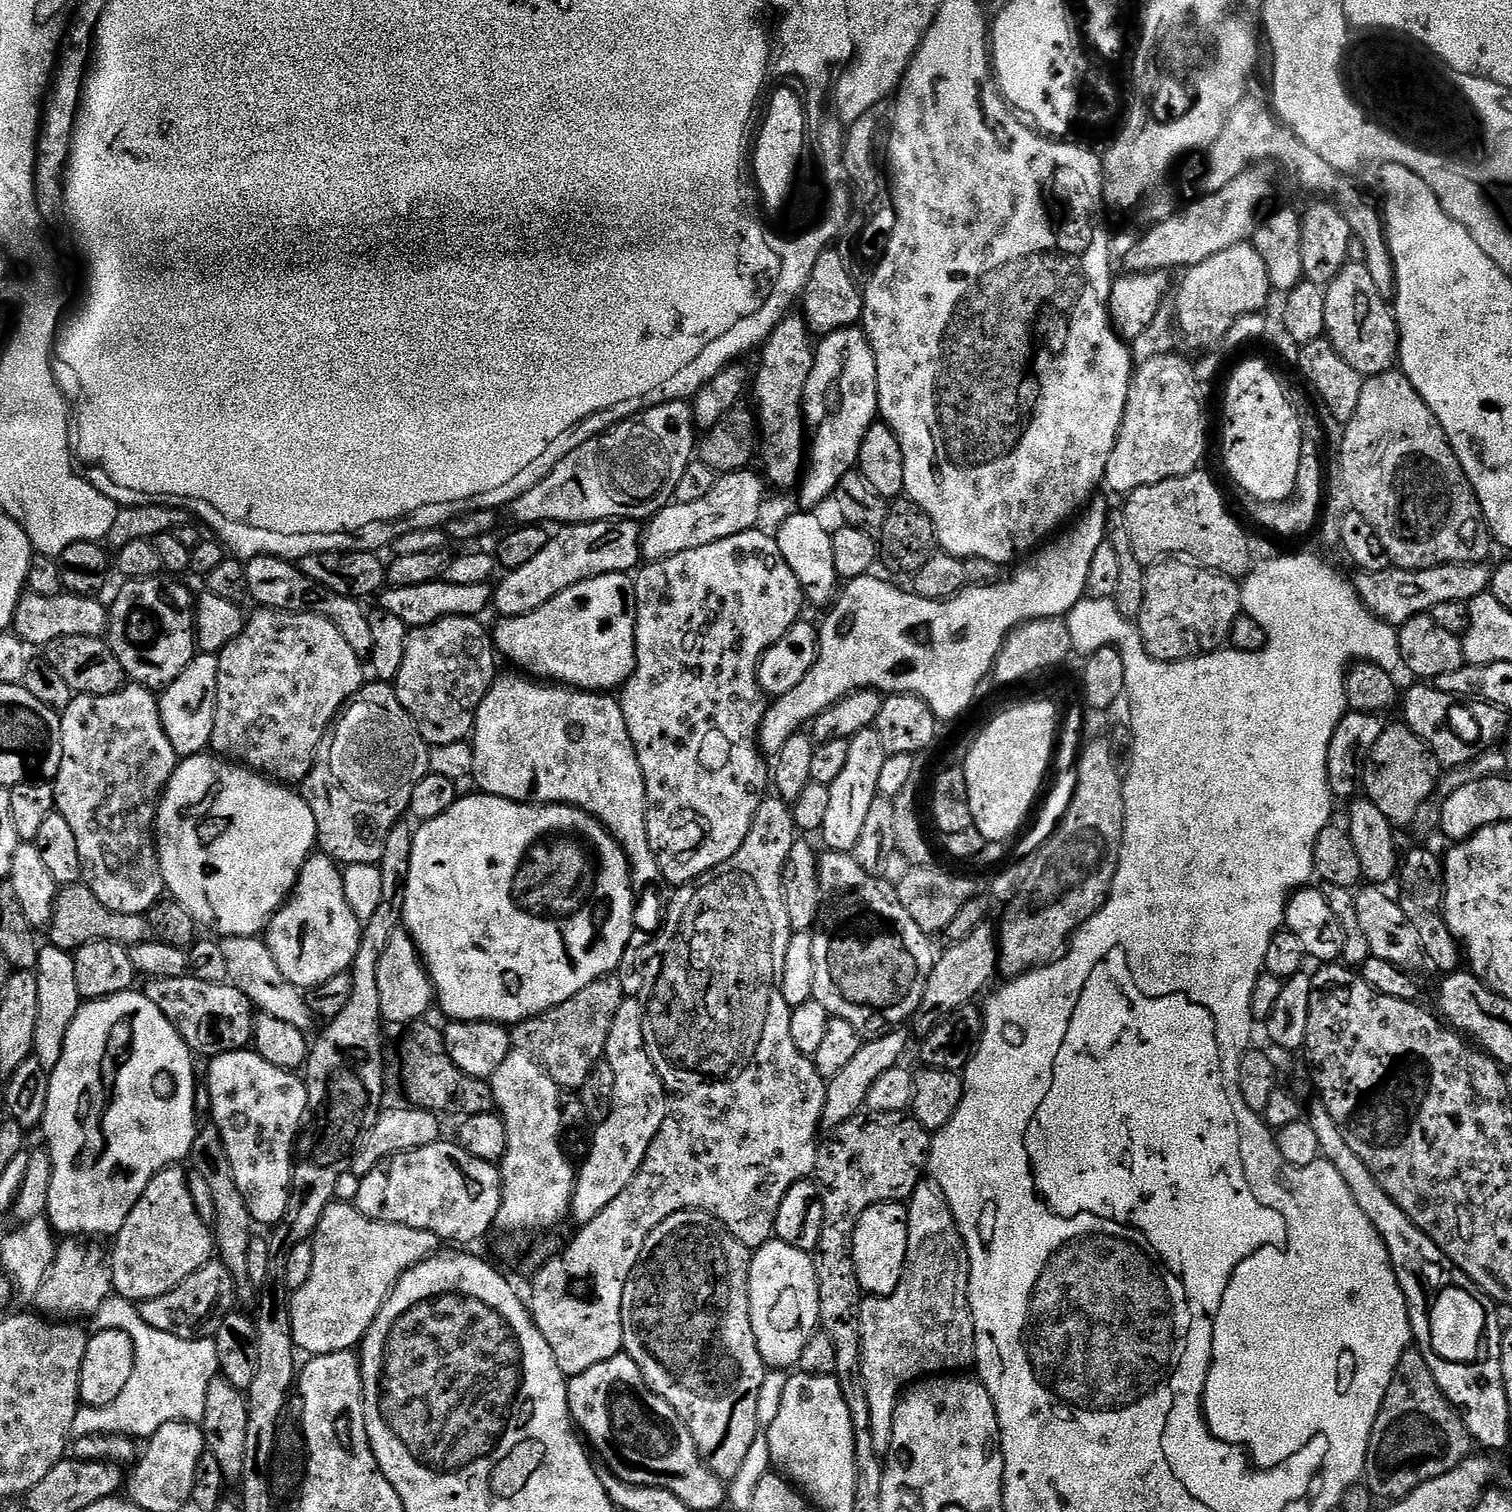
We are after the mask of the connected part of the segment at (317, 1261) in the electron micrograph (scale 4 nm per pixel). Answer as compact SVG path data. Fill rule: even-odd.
M333 1202L322 1214L310 1243L314 1250L314 1270L310 1270L306 1286L291 1293L290 1307L296 1347L301 1353L308 1352L307 1355L313 1357L353 1351L370 1330L378 1310L382 1310L402 1274L433 1255L441 1247L442 1241L439 1236L426 1230L371 1220L358 1211L355 1203Z

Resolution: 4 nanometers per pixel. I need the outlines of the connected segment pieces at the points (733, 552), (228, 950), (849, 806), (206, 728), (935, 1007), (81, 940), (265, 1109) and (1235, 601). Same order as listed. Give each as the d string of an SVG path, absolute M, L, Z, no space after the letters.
M751 530L749 532L734 534L732 537L722 538L721 541L710 542L708 545L698 546L697 549L686 550L684 553L667 556L664 560L648 562L643 565L635 573L636 582L636 669L632 672L632 677L628 679L627 684L623 685L622 691L619 693L620 709L626 718L626 726L628 733L632 739L632 745L636 751L638 762L642 766L642 774L646 782L646 794L648 795L648 837L650 838L650 846L652 853L658 858L658 866L660 867L660 875L665 881L669 880L672 886L688 884L691 880L697 880L702 874L706 874L710 870L717 868L722 862L726 862L738 850L738 846L742 846L742 842L746 838L746 834L750 834L750 826L754 822L754 814L758 814L758 806L766 798L767 790L770 788L770 764L762 755L762 749L758 743L758 733L760 731L760 723L764 720L764 710L766 707L766 697L760 689L760 682L756 677L756 671L760 665L760 657L764 651L770 646L774 646L774 642L778 642L778 638L782 638L782 634L786 634L786 630L790 630L790 626L794 626L796 621L801 619L804 606L806 607L805 587L800 584L798 577L795 576L794 570L787 564L786 558L779 548L779 542L771 535L763 536L759 530Z
M229 936L220 940L222 954L226 958L228 979L249 999L263 1015L282 1018L282 1022L290 1022L305 1030L311 1029L314 1017L310 1006L304 1000L304 992L288 980L278 970L278 962L274 962L274 954L270 954L267 943L254 936Z
M875 727L862 729L856 736L851 737L849 744L849 761L846 762L842 774L838 774L838 778L834 778L834 782L828 785L830 790L830 807L826 814L822 837L824 836L825 845L823 847L825 849L852 854L855 853L858 846L858 838L862 838L862 830L866 826L866 818L870 818L870 805L874 803L874 798L880 791L878 778L882 778L882 766L889 754L882 746L882 738L878 738Z
M198 654L170 682L168 687L159 693L160 717L166 736L174 746L177 757L199 756L211 745L214 726L216 725L216 695L218 694L219 655Z
M986 922L970 934L970 938L958 940L947 945L949 948L944 953L935 957L932 973L926 982L926 994L922 994L921 1009L924 1013L917 1015L914 1025L920 1034L927 1034L936 1027L939 1014L956 1012L962 1006L973 1003L976 995L992 980L992 975L997 975L1000 962L1000 945L998 943L998 932L991 923Z
M86 884L67 885L57 893L48 931L51 938L49 941L53 947L71 952L90 941L114 941L129 948L153 939L152 927L145 915L122 914L110 910L102 902L98 902L97 896Z
M255 1050L222 1053L220 1056L211 1057L207 1061L207 1064L208 1081L206 1081L206 1087L209 1090L210 1096L209 1109L210 1114L212 1114L211 1123L219 1130L222 1142L226 1146L226 1154L230 1158L230 1166L234 1170L234 1182L238 1182L238 1191L242 1193L242 1198L246 1198L246 1206L250 1210L253 1221L257 1225L269 1224L269 1226L275 1226L283 1221L286 1210L288 1209L288 1203L290 1202L294 1145L297 1143L302 1131L302 1125L308 1116L308 1087L304 1085L303 1079L295 1071L279 1068L278 1066L270 1066L270 1062L266 1062L266 1058L259 1056Z
M1184 558L1156 562L1146 572L1146 598L1138 617L1146 650L1159 660L1191 660L1223 649L1246 597L1233 577Z

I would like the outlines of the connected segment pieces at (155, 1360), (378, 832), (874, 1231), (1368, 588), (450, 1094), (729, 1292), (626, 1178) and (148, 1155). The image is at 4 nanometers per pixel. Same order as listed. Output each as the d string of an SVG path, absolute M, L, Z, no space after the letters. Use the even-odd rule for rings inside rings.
M112 1294L92 1317L97 1331L118 1329L131 1336L136 1357L130 1378L122 1394L114 1402L101 1408L81 1406L74 1418L73 1433L111 1434L137 1438L151 1438L166 1422L175 1420L203 1421L206 1414L206 1394L210 1382L220 1371L216 1341L212 1338L175 1336L172 1332L154 1330L141 1319L137 1305Z
M384 682L379 687L384 695L361 690L343 709L331 729L326 747L312 766L312 773L302 784L302 795L314 814L319 847L344 866L379 865L390 830L401 823L403 816L400 815L408 812L414 786L418 786L418 782L422 782L422 778L429 773L430 745L424 741L419 724L398 702L391 683Z
M903 1203L875 1204L858 1218L858 1226L852 1235L852 1261L856 1267L856 1277L861 1289L868 1296L889 1296L894 1294L904 1276L904 1263L908 1253L908 1210Z
M1487 563L1443 564L1437 568L1398 568L1390 567L1381 572L1365 572L1359 577L1358 588L1369 608L1377 618L1393 626L1403 626L1410 618L1431 613L1434 606L1442 602L1471 602L1475 596L1489 591L1492 582L1492 568Z
M421 1018L407 1029L408 1037L404 1040L404 1049L400 1052L400 1064L404 1067L404 1092L408 1095L409 1105L426 1108L429 1112L445 1114L449 1112L455 1118L496 1112L496 1099L492 1093L492 1085L488 1080L479 1080L466 1075L458 1066L454 1066L454 1058L446 1050L444 1033L439 1027L427 1024Z
M693 1210L690 1212L679 1212L662 1226L658 1226L646 1238L646 1246L642 1250L640 1260L634 1266L630 1278L626 1282L626 1290L622 1294L622 1334L624 1335L624 1352L642 1370L644 1381L648 1384L648 1389L654 1394L658 1394L670 1406L674 1406L676 1413L684 1420L684 1425L690 1430L694 1438L694 1446L702 1458L702 1462L713 1474L725 1482L731 1482L738 1474L738 1469L742 1467L742 1462L749 1452L750 1446L754 1446L754 1438L757 1432L761 1431L758 1426L758 1402L760 1401L760 1391L766 1365L764 1359L758 1354L758 1346L754 1338L754 1330L750 1322L750 1302L748 1301L748 1261L750 1259L750 1249L741 1240L734 1238L730 1234L728 1227L722 1221L709 1214Z
M625 998L618 1014L612 1023L612 1029L606 1042L604 1051L606 1063L614 1070L614 1094L610 1101L610 1107L607 1109L604 1121L596 1128L596 1133L592 1136L592 1149L588 1152L588 1157L584 1160L584 1165L579 1165L576 1173L576 1189L572 1195L571 1219L577 1220L577 1225L583 1226L589 1224L638 1174L658 1130L662 1130L662 1122L668 1116L670 1107L670 1097L660 1080L660 1075L656 1072L654 1062L650 1058L647 1046L644 1045L644 1005L639 999Z
M129 990L117 996L107 996L105 1000L89 1000L81 1003L74 1022L70 1022L70 1030L66 1034L66 1042L62 1050L62 1058L56 1068L50 1072L50 1094L46 1098L46 1114L42 1131L48 1157L52 1159L52 1177L50 1178L50 1202L47 1217L56 1234L64 1238L88 1238L84 1236L108 1236L114 1238L122 1230L126 1218L130 1218L130 1210L138 1202L140 1195L150 1186L150 1182L169 1166L179 1165L192 1155L194 1138L198 1131L195 1106L195 1092L198 1087L196 1068L192 1065L194 1053L188 1048L175 1026L164 1016L143 991Z

